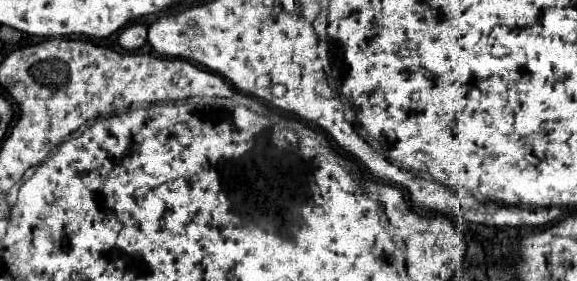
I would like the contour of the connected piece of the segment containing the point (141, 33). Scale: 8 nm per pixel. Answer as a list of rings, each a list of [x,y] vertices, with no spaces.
[[[141,22],[129,24],[119,34],[119,44],[125,50],[137,50],[137,48],[141,48],[145,44],[145,40],[147,40],[147,26],[141,24]]]

